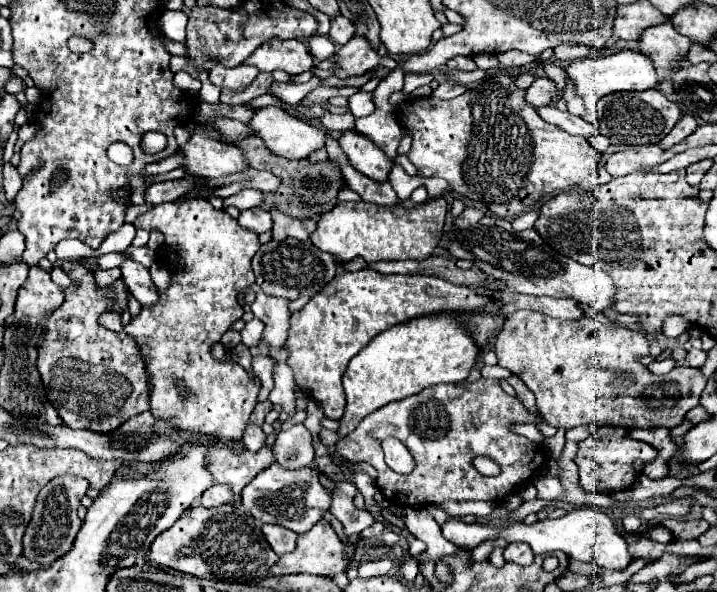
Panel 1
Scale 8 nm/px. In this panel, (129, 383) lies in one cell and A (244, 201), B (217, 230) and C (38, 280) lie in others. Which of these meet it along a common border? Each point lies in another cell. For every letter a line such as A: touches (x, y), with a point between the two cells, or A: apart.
A: apart
B: touches (104, 324)
C: touches (55, 310)

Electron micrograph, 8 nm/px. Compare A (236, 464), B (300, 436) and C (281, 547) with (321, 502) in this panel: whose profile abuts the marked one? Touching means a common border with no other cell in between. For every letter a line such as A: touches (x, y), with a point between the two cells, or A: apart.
A: touches (254, 477)
B: touches (290, 467)
C: touches (281, 525)

